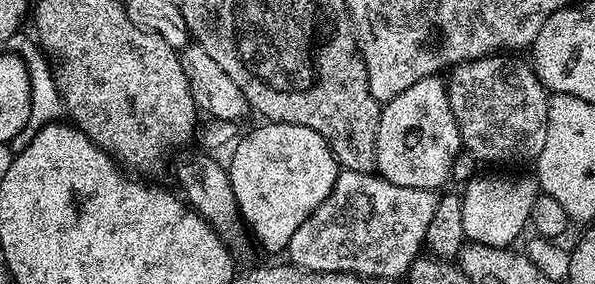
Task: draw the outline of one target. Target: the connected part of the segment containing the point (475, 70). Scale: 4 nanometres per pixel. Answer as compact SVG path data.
M492 53L486 57L475 57L470 61L471 63L463 63L451 75L451 80L446 80L445 86L447 89L447 96L449 97L449 105L453 117L459 126L459 137L462 146L468 151L474 153L476 160L487 163L519 163L522 159L531 159L531 161L538 160L541 149L545 149L545 133L547 132L547 101L549 92L546 87L541 85L541 81L535 76L535 68L531 66L526 58L515 59L519 57L512 57L507 53Z

